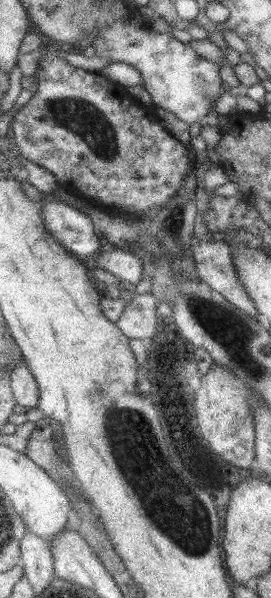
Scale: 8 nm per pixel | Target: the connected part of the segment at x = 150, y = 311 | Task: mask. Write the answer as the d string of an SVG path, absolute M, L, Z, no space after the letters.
M130 293L130 298L115 321L116 327L128 338L148 339L154 336L160 317L156 315L158 301L151 293Z

